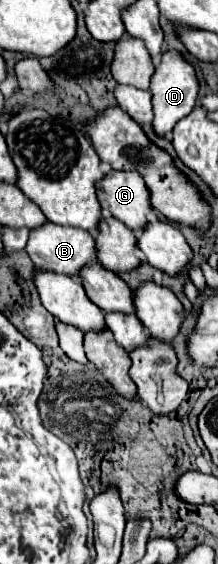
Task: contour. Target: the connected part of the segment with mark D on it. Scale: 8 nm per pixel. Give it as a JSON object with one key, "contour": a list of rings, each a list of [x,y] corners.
{"contour":[[[175,50],[165,52],[161,58],[161,64],[155,68],[155,74],[151,78],[153,132],[159,138],[165,138],[173,130],[173,126],[195,108],[197,90],[199,90],[199,84],[197,84],[197,76],[195,76],[193,66],[189,62],[185,62],[185,58],[179,52],[175,52]]]}

